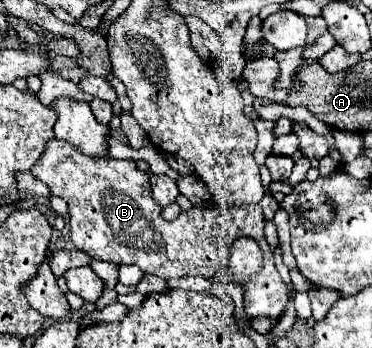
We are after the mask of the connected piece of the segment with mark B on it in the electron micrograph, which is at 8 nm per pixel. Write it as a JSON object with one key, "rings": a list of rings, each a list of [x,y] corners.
{"rings":[[[53,139],[47,145],[43,157],[31,171],[49,187],[51,195],[65,199],[69,205],[73,245],[97,261],[117,265],[135,263],[143,273],[157,275],[165,281],[202,276],[217,283],[232,282],[234,278],[228,274],[228,269],[231,269],[233,241],[237,237],[253,237],[263,251],[263,267],[253,277],[241,281],[245,291],[245,313],[249,317],[279,317],[283,313],[287,305],[287,285],[281,281],[273,253],[265,241],[263,213],[259,205],[237,209],[223,209],[217,205],[207,209],[189,209],[185,211],[185,219],[165,221],[159,205],[155,205],[151,197],[149,175],[139,171],[135,161],[91,157],[59,139]]]}

